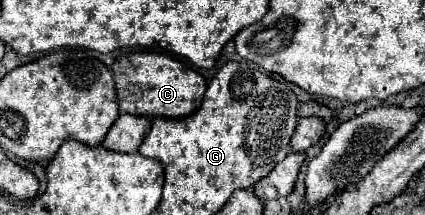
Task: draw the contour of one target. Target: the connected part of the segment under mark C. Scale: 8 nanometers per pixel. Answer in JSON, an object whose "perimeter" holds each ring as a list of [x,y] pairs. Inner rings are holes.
{"perimeter":[[[134,50],[122,54],[114,66],[114,82],[118,92],[120,112],[140,114],[140,116],[166,116],[182,118],[200,108],[200,102],[206,92],[206,80],[202,74],[192,70],[188,64],[158,52]]]}

